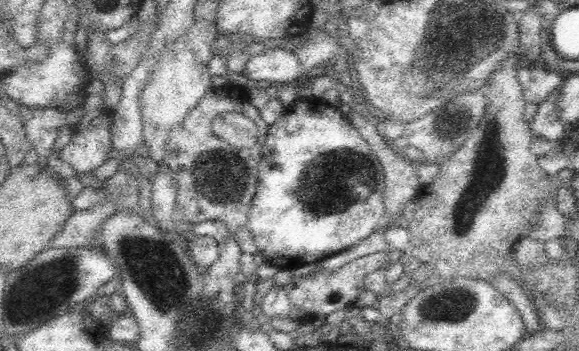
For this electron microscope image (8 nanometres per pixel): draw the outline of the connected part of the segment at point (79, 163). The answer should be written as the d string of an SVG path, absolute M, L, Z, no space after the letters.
M103 111L90 125L73 131L68 144L58 152L59 159L68 164L74 173L93 174L92 171L109 160L109 152L113 150L111 117L110 111Z

